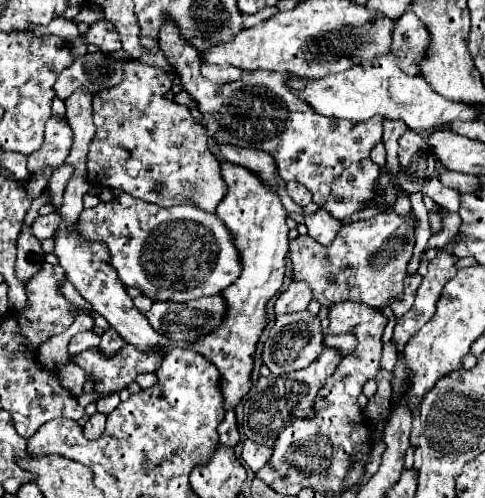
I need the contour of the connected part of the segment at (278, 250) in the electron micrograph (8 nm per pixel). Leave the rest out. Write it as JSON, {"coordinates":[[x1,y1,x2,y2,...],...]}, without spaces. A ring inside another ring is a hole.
{"coordinates":[[222,163,222,177,228,185,228,193,226,197,220,201,216,215,218,219,228,227,234,245,238,249,240,255,240,277,226,287,226,291,222,293,222,297,226,299,226,319,214,329,210,331,210,335,204,335,202,339,194,341,194,345,190,347,192,351,204,355,206,359,210,359,210,363,216,365,216,369,220,371,220,391,224,397,224,409,236,409,236,405,240,403,240,399,250,391,252,383,250,383,250,375,254,369,254,353,256,353,256,343,260,339,262,329,266,327,266,303,280,291,282,283,284,283,284,271,286,271,286,253,288,253,288,225,286,225,286,209,280,203,280,197,268,189,266,185,262,185,262,181,248,169,228,163]]}

